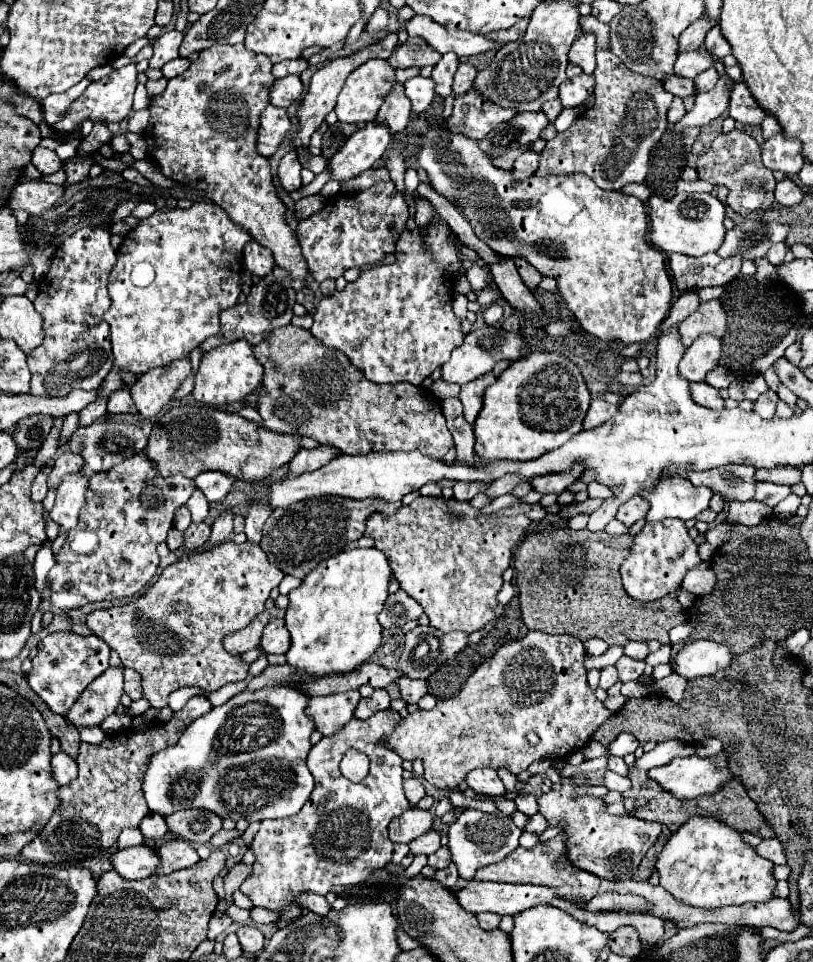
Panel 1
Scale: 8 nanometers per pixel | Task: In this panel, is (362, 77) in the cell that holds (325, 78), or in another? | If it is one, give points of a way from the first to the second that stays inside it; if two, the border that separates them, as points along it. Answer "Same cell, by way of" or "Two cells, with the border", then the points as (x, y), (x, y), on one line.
Two cells, with the border (334, 110), (337, 96), (342, 90), (345, 80), (359, 66), (372, 59), (387, 60)

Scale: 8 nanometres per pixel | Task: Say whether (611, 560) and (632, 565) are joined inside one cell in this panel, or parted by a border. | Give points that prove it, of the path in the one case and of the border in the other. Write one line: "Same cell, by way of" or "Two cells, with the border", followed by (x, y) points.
Two cells, with the border (634, 537), (634, 542), (628, 556), (623, 560), (620, 567), (623, 588), (625, 588), (627, 594), (637, 600), (655, 601), (679, 589)

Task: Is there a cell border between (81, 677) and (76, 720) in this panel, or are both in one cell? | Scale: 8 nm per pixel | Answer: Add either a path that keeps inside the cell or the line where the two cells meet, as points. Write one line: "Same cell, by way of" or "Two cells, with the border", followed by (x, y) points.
Two cells, with the border (66, 715), (71, 706), (77, 702), (78, 697), (85, 691), (85, 688), (88, 688), (95, 678), (106, 672), (107, 668)

